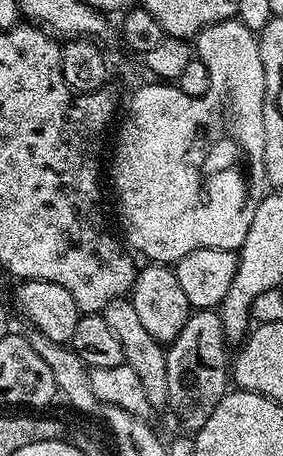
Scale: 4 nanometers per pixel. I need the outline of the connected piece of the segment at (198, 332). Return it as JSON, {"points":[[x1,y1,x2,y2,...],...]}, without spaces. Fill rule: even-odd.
{"points":[[216,309,195,310,186,319,186,327,166,349,167,408,188,428,195,431,203,427,206,419,214,415,214,407,230,389,230,347,224,340,222,319]]}

